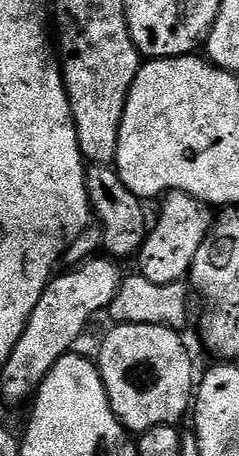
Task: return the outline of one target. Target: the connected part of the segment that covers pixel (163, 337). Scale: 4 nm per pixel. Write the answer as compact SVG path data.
M158 324L114 325L102 341L96 364L109 397L110 406L117 419L132 433L150 430L156 426L179 424L179 420L191 408L196 387L192 357L175 329Z

